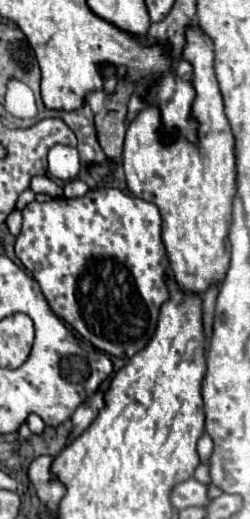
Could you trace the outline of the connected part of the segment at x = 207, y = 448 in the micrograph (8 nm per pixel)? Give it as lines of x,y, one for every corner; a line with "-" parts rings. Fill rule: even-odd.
203,433
203,435
201,435
201,439
199,439
199,443
197,443
199,457
201,457
203,461
207,461
207,459
209,459
209,455
211,455
211,449
213,449
213,441
211,441
211,437
209,437
207,433

